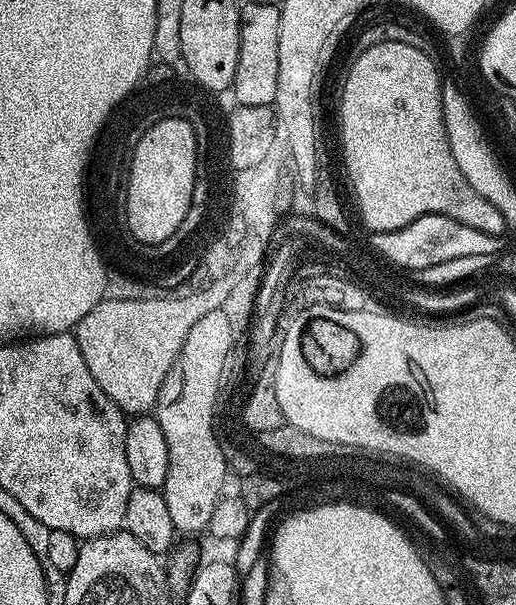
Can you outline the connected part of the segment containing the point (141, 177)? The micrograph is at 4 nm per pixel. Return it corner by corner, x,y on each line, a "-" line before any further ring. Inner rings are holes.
161,119
137,141
127,176
128,227
137,241
159,243
172,237
194,197
198,142
187,120

